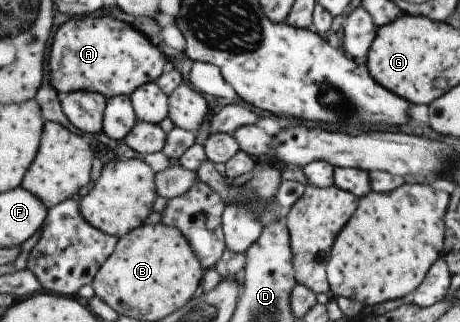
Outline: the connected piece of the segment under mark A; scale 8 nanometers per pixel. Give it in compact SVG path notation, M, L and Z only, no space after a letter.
M79 17L62 23L49 47L49 81L53 89L69 92L97 92L105 98L128 96L138 87L155 82L167 60L140 31L109 17Z

